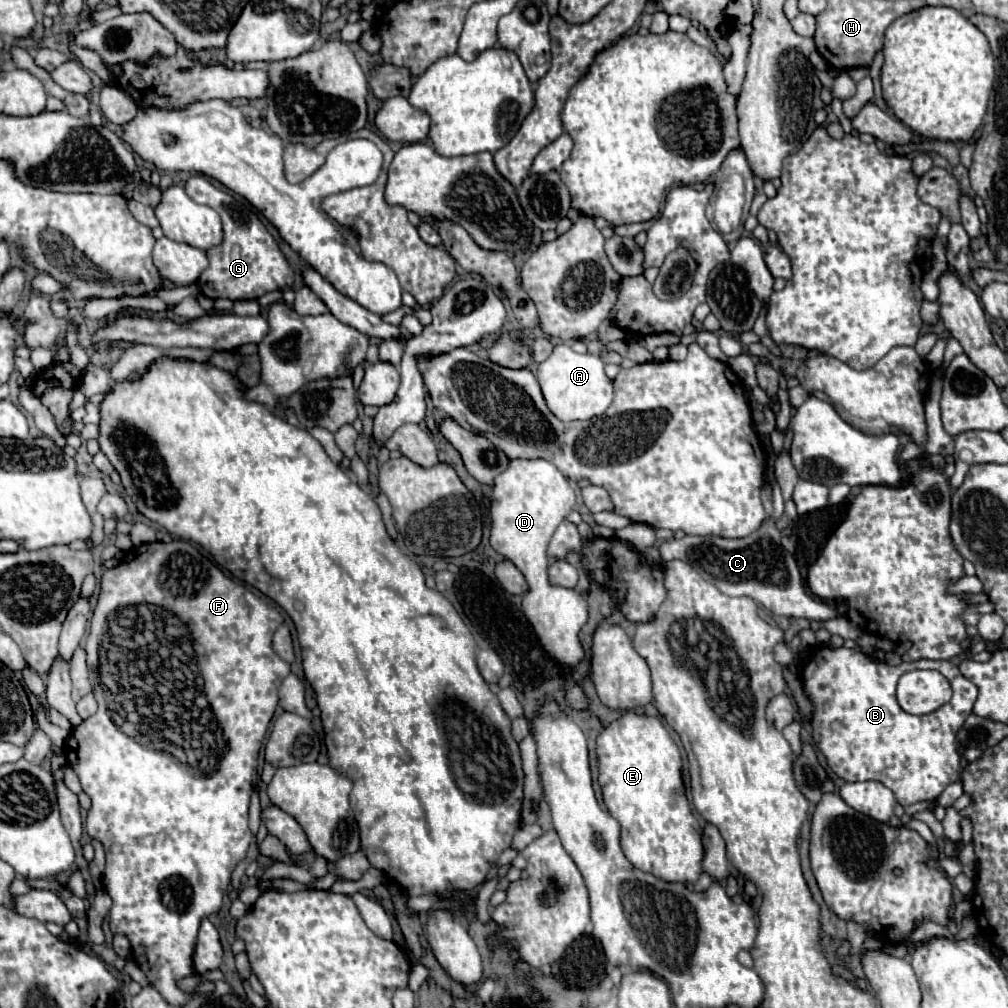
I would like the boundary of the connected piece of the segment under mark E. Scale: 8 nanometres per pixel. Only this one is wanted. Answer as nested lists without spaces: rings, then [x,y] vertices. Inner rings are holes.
[[[627,711],[597,735],[595,751],[599,761],[599,785],[603,803],[621,825],[621,849],[625,857],[637,869],[663,881],[681,881],[691,885],[701,875],[703,845],[699,823],[693,819],[689,809],[687,792],[691,792],[691,779],[688,773],[684,773],[681,753],[674,741],[677,737],[677,733],[661,718]]]

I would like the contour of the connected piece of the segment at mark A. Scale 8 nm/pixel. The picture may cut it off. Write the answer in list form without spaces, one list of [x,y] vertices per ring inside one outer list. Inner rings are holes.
[[[557,345],[553,353],[543,363],[539,363],[535,375],[549,409],[561,421],[599,417],[613,401],[613,381],[605,375],[605,363],[601,357],[591,353],[579,355],[569,345]]]

